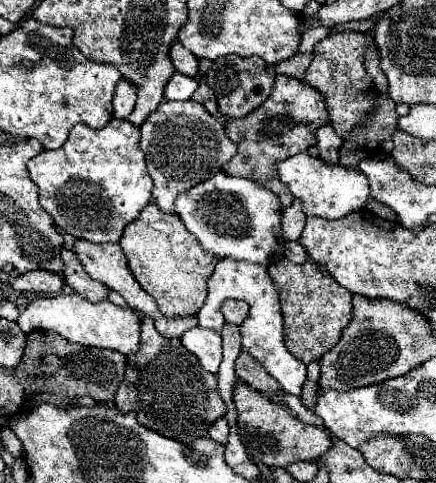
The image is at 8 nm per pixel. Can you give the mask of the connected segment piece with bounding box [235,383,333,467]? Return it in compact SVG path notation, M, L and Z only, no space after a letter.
M245 383L235 385L235 407L239 413L239 435L247 453L269 467L287 467L293 461L317 461L333 445L333 437L325 427L301 423L285 405L273 405L273 401Z

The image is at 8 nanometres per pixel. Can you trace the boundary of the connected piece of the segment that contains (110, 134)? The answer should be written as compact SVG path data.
M113 117L103 129L75 125L59 149L29 159L27 169L39 187L41 207L61 229L91 243L117 243L125 225L151 201L153 181L139 149L139 129L123 119Z

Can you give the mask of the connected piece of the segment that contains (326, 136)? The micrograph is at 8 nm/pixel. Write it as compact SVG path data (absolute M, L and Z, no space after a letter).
M323 125L315 131L317 137L317 149L321 159L329 161L329 163L339 163L339 147L343 143L343 139L335 133L335 129L331 125Z

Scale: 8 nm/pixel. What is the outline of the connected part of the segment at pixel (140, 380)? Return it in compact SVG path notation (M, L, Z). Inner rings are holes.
M141 315L139 351L127 355L125 379L115 393L117 409L121 413L137 413L141 425L181 443L205 437L209 425L223 417L227 407L217 391L217 377L193 361L195 357L181 345L179 339L163 337L155 329L153 319Z

